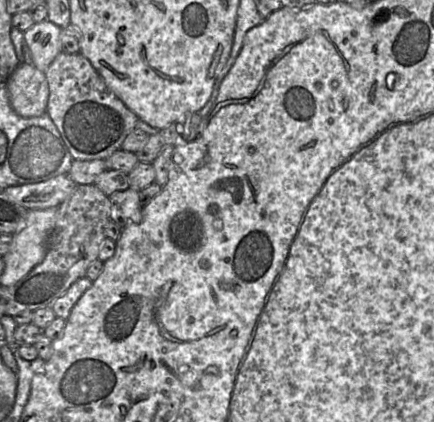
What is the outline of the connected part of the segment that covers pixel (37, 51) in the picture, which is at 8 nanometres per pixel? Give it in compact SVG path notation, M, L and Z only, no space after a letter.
M45 19L35 23L24 32L24 41L29 47L32 64L46 72L50 64L61 52L61 28Z

